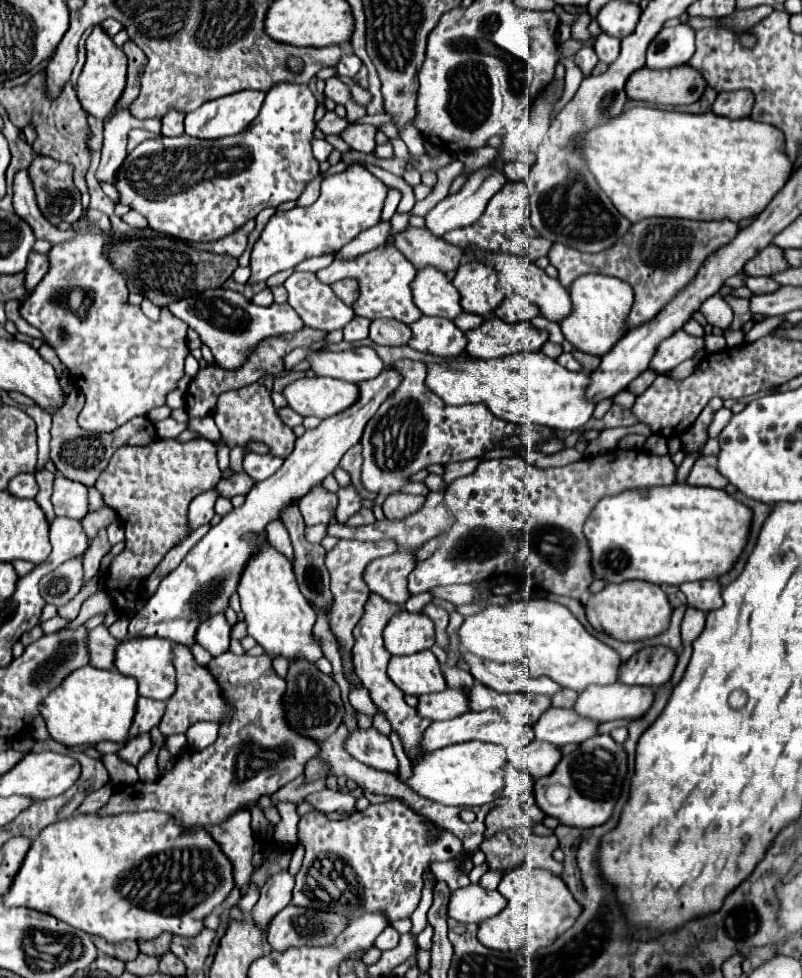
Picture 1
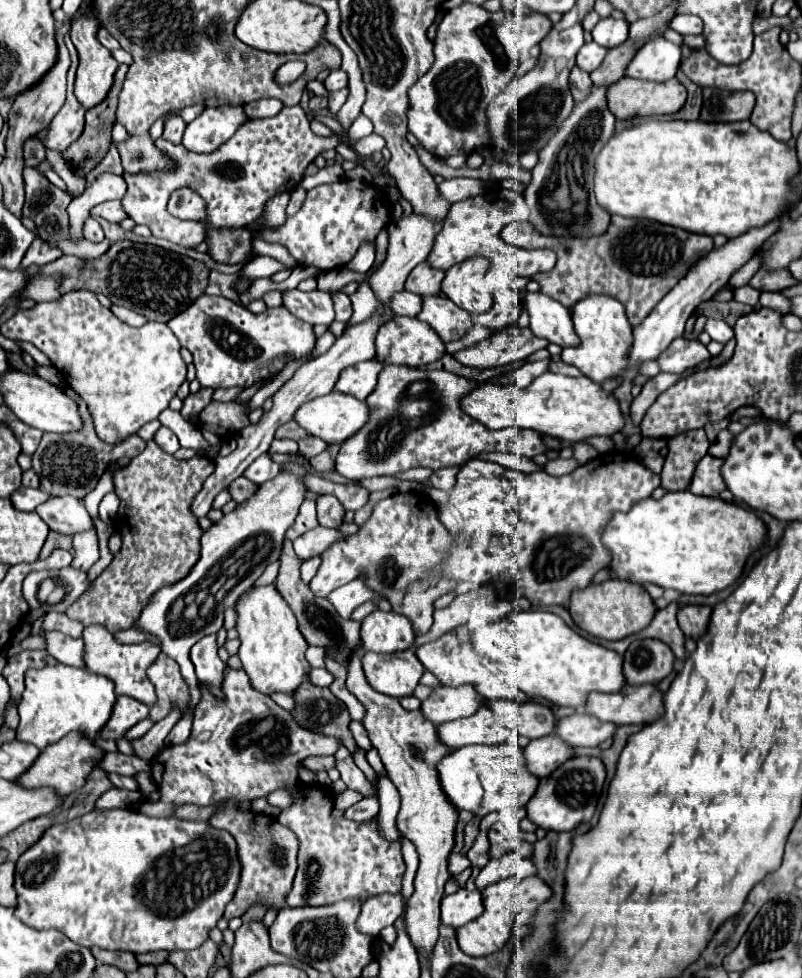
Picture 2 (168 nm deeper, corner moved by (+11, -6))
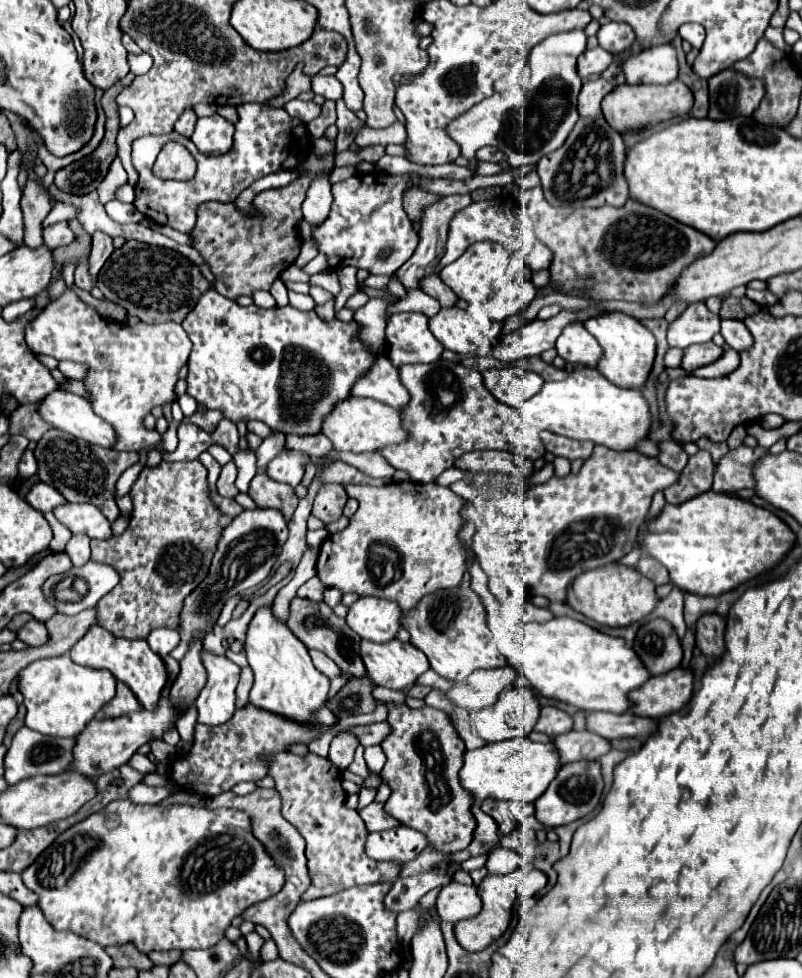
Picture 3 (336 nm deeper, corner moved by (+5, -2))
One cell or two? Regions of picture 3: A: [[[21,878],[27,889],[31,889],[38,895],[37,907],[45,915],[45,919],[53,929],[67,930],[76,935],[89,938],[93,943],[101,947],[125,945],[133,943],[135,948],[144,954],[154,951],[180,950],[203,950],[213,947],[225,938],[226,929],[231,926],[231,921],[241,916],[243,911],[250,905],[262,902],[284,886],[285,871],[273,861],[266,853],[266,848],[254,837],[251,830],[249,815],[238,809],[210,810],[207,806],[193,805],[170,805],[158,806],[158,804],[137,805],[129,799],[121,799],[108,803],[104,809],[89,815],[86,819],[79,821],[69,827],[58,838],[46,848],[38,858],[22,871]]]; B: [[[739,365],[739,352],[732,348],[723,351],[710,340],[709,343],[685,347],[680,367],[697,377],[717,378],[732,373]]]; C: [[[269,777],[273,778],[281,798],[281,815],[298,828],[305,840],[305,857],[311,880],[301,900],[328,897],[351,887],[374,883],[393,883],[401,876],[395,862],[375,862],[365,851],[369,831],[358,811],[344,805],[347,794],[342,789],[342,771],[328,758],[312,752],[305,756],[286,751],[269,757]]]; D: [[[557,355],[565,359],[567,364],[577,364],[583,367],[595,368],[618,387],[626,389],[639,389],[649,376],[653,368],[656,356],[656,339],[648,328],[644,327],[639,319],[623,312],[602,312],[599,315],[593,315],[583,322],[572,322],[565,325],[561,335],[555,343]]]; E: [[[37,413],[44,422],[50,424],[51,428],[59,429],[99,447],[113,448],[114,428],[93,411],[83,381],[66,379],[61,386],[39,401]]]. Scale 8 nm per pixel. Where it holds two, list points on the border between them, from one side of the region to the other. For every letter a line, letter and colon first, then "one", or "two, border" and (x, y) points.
A: one
B: two, border (723, 351), (718, 358), (699, 366), (692, 373)
C: one
D: two, border (583, 322), (583, 326), (595, 338), (601, 348), (601, 354), (595, 367)
E: two, border (61, 385), (64, 389), (84, 396), (87, 399)

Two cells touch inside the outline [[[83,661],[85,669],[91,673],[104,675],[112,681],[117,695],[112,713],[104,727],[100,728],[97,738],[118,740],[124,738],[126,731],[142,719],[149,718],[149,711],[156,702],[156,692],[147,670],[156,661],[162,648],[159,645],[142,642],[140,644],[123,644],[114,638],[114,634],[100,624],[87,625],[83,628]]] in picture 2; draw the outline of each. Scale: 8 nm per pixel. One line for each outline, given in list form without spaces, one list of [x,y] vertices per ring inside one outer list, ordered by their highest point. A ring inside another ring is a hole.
[[[100,624],[87,625],[83,628],[83,661],[85,669],[91,673],[104,675],[112,681],[117,696],[124,695],[152,707],[156,702],[156,692],[147,670],[156,661],[162,648],[159,645],[142,642],[140,644],[123,644],[114,638],[114,634]]]
[[[120,695],[112,708],[112,713],[104,727],[100,728],[97,738],[118,740],[124,738],[126,731],[142,719],[149,718],[151,707],[128,696]]]

